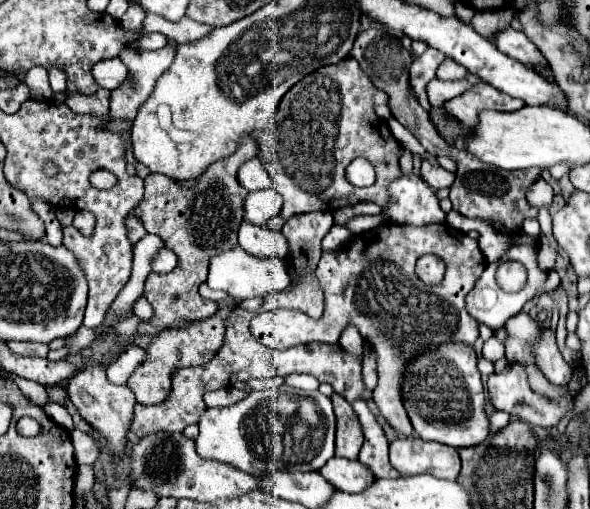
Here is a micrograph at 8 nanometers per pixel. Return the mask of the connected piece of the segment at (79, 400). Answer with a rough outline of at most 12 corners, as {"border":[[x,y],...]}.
{"border":[[92,360],[70,380],[80,416],[124,450],[136,404]]}

